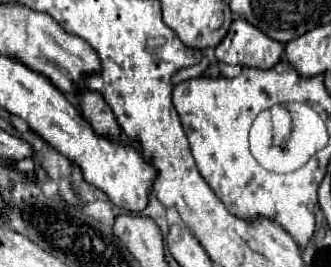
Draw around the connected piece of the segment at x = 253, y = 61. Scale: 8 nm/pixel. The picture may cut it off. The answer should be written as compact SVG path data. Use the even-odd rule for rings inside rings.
M235 18L227 36L217 44L215 58L225 64L245 64L249 68L273 68L281 58L283 46L265 36L243 18Z

